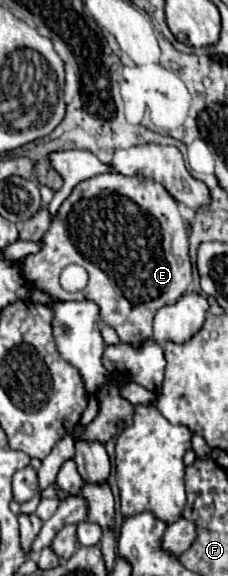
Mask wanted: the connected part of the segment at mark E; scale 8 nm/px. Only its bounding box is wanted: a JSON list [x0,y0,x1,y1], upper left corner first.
[20,174,192,348]

